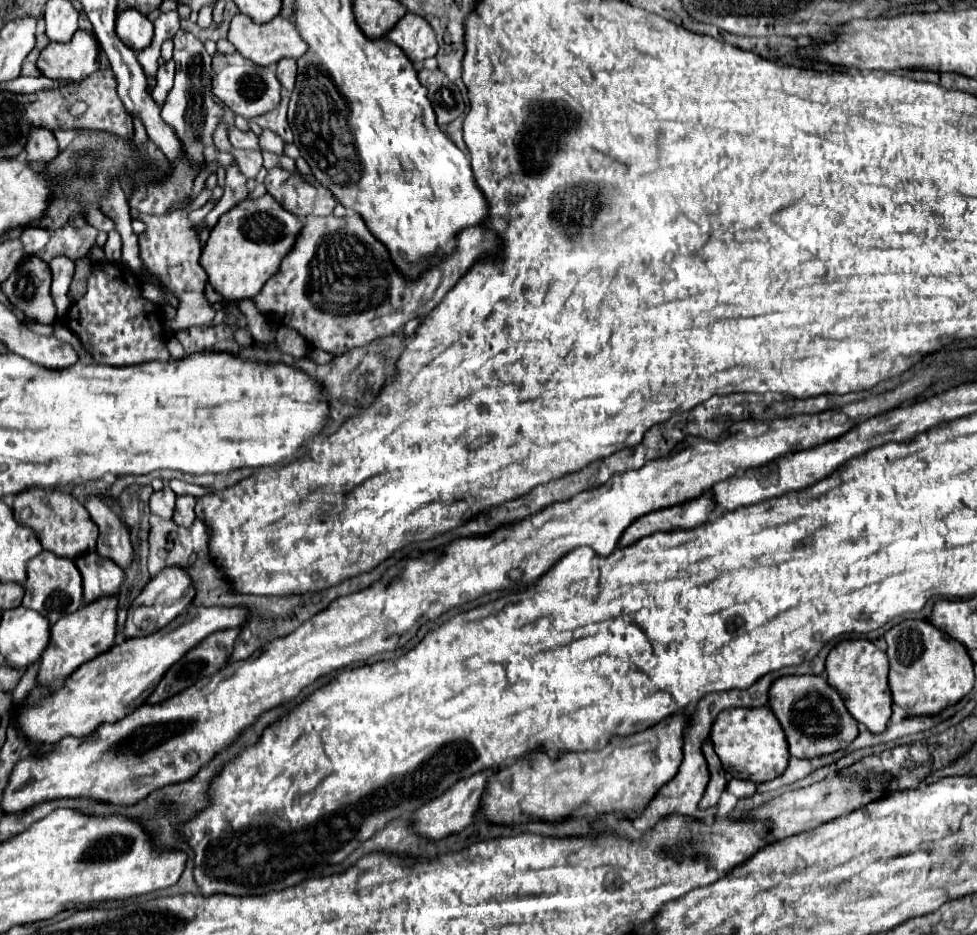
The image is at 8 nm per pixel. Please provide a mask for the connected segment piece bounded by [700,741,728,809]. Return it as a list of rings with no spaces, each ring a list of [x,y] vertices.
[[[706,741],[702,749],[704,749],[704,755],[706,755],[706,759],[708,759],[710,783],[708,783],[706,793],[704,793],[702,801],[700,801],[700,809],[708,809],[708,807],[716,807],[722,791],[724,791],[726,785],[728,785],[728,773],[724,771],[724,767],[722,767],[716,751],[714,751],[712,741]]]

